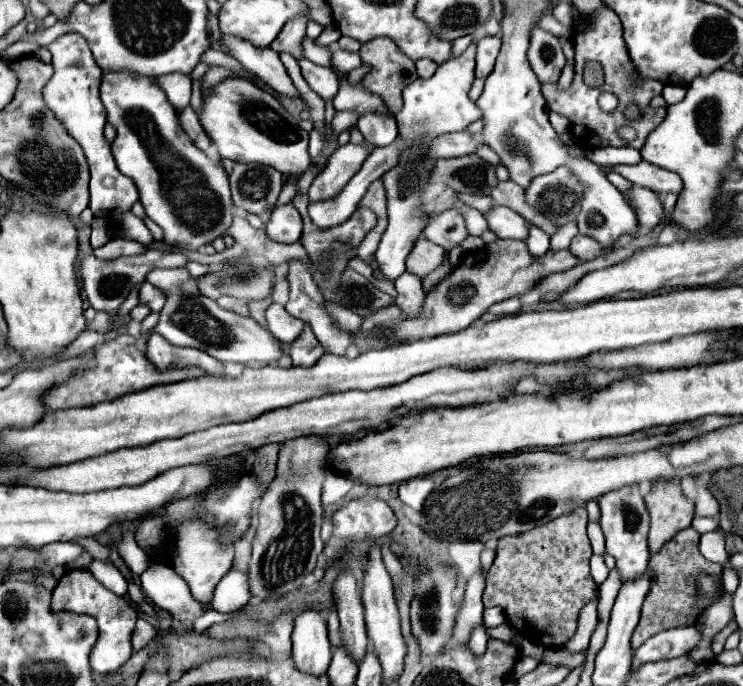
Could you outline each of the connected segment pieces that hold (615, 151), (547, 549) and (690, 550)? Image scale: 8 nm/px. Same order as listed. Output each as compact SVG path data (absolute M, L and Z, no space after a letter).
M621 146L621 148L591 150L587 152L587 158L595 164L637 164L641 160L641 154L631 146Z
M579 506L549 524L517 536L499 538L497 556L487 572L485 608L501 606L509 624L535 644L545 648L565 644L577 630L579 610L597 594L597 586L589 574L591 544L585 526L587 510Z
M685 528L685 530L677 532L659 552L651 555L648 566L654 576L651 590L649 590L643 610L641 610L641 620L631 638L633 650L637 650L647 638L655 636L661 630L693 624L697 612L701 610L701 608L695 608L695 604L697 604L695 576L701 572L721 576L721 572L723 572L723 568L719 564L711 564L701 556L697 544L699 544L699 532L695 528Z

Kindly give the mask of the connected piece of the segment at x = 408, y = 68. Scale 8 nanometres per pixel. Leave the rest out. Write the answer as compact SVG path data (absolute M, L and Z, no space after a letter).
M377 38L377 40L371 40L369 44L363 44L361 50L359 50L359 56L361 56L361 62L369 66L369 72L361 80L363 88L367 92L377 94L379 98L383 98L385 106L389 108L389 112L397 114L403 108L401 90L418 78L415 62L405 58L405 56L401 56L401 52L397 52L397 46L389 38Z

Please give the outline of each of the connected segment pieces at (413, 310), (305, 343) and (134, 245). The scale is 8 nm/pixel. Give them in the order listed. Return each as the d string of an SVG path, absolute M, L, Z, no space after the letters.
M405 272L395 280L395 288L397 288L395 304L401 308L405 318L419 318L423 312L423 302L425 302L425 292L421 286L421 280L417 280L417 276Z
M305 324L305 332L301 334L301 338L297 338L297 342L291 344L293 366L307 366L307 368L311 368L311 364L315 364L315 360L319 360L321 356L323 356L321 344L313 336L311 328Z
M113 238L109 244L105 244L103 248L95 250L95 256L99 260L113 260L119 256L133 256L133 254L143 254L147 248L135 240L129 238Z

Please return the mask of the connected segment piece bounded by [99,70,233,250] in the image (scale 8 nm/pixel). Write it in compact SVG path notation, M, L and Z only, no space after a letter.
M103 70L99 90L99 98L107 110L107 122L117 130L117 138L111 144L117 168L135 182L145 214L163 230L163 242L175 250L199 250L201 246L211 244L215 238L225 236L233 222L227 172L221 162L209 160L199 148L195 148L185 132L181 132L175 108L159 88L157 80L151 76L139 76L133 70Z

